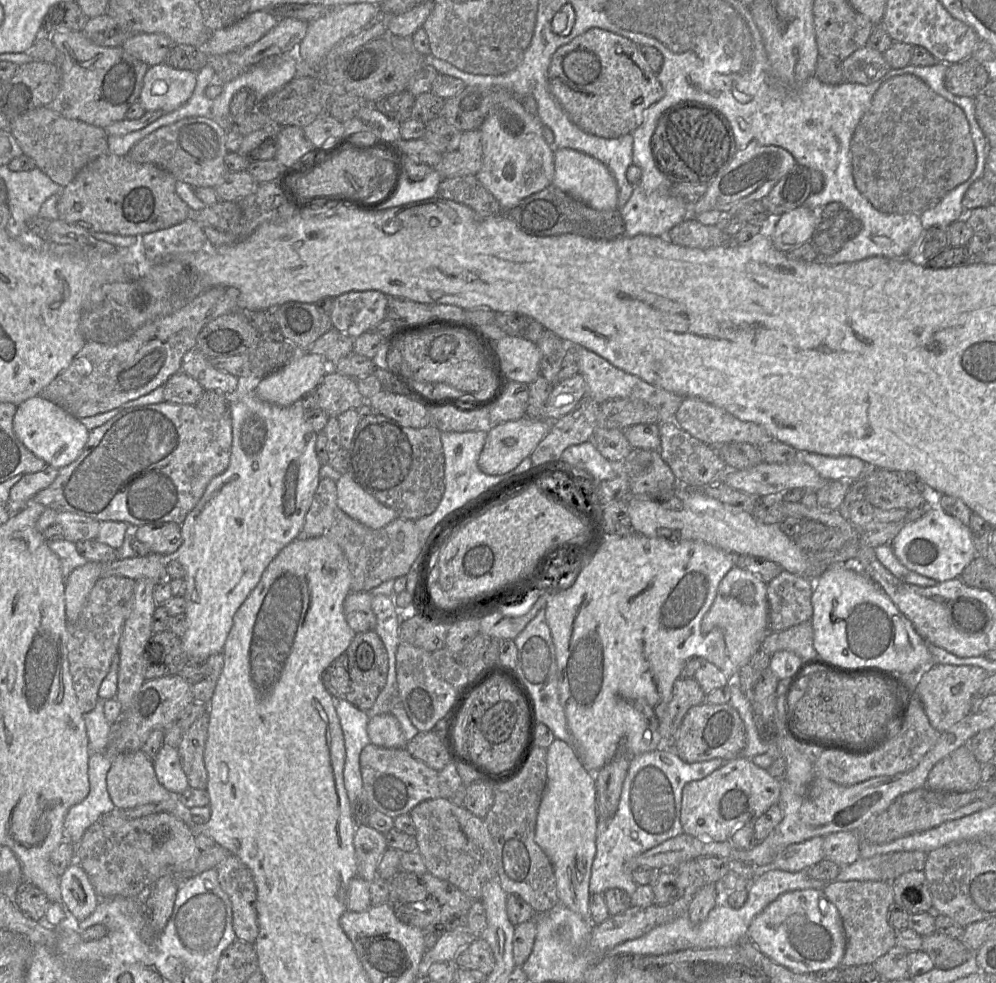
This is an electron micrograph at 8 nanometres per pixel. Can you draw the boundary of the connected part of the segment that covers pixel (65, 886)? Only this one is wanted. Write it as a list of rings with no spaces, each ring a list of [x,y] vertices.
[[[75,861],[60,876],[63,904],[79,921],[89,917],[100,902],[87,873]]]

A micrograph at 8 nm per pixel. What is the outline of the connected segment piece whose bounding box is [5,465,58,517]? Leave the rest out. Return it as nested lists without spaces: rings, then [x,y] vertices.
[[[48,465],[41,471],[23,475],[11,488],[5,504],[9,517],[22,510],[37,492],[51,485],[57,475],[58,469]]]

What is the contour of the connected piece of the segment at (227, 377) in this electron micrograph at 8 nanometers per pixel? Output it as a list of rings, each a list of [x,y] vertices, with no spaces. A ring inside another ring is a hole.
[[[196,346],[184,355],[181,371],[195,379],[204,390],[220,390],[230,397],[239,384],[237,377],[215,369]]]

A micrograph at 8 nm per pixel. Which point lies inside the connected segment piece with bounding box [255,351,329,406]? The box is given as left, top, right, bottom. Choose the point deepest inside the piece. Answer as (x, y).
(284, 387)

